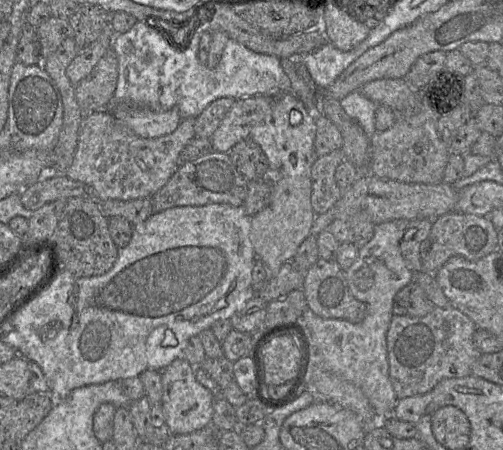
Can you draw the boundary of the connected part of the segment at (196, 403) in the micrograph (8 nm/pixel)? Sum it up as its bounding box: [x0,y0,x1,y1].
[161,357,214,434]

